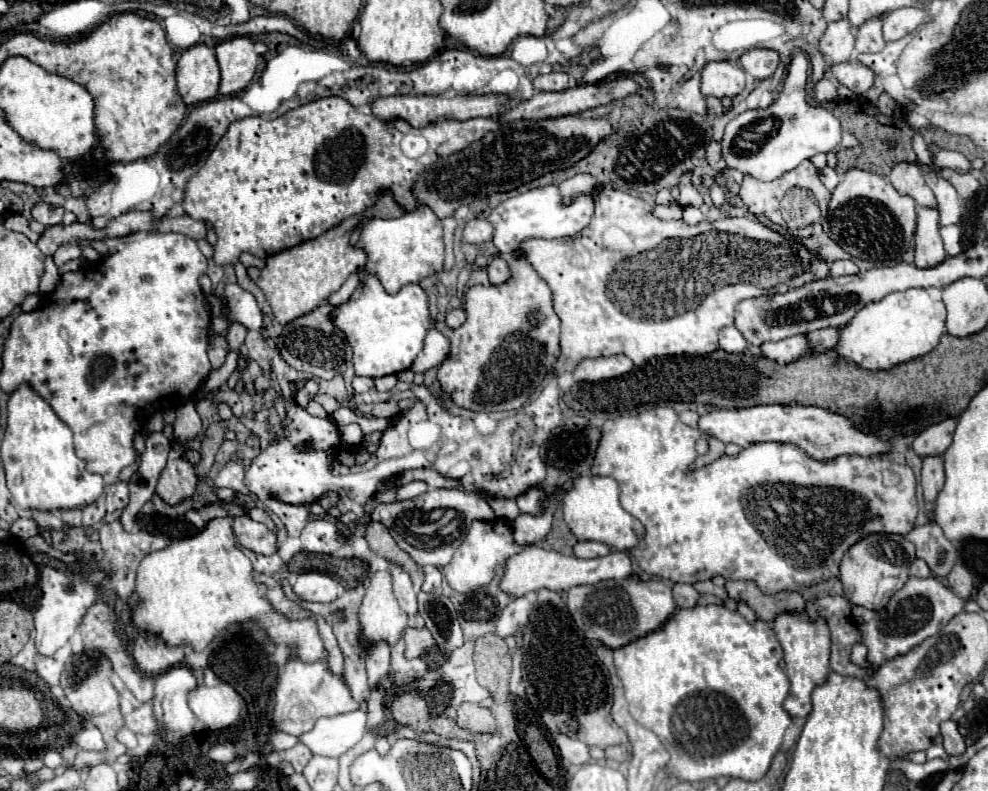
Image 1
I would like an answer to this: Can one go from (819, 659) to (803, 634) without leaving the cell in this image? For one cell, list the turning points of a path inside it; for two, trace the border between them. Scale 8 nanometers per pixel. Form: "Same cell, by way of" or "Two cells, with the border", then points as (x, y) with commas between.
Same cell, by way of (812, 645)

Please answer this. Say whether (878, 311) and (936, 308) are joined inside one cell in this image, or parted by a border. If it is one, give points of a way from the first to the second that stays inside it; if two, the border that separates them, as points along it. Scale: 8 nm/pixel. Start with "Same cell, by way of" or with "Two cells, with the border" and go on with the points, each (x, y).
Same cell, by way of (907, 313)

